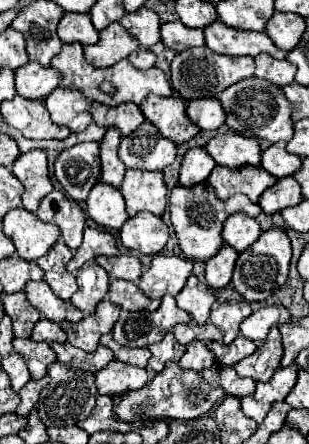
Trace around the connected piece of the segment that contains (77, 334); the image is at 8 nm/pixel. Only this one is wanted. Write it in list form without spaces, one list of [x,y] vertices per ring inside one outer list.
[[[103,300],[103,302],[97,304],[97,310],[93,314],[85,316],[77,324],[63,322],[61,328],[65,330],[67,340],[75,348],[91,352],[91,350],[95,350],[99,346],[99,338],[113,330],[113,326],[115,326],[115,322],[119,318],[119,312],[121,312],[119,306],[111,304],[109,300]]]

